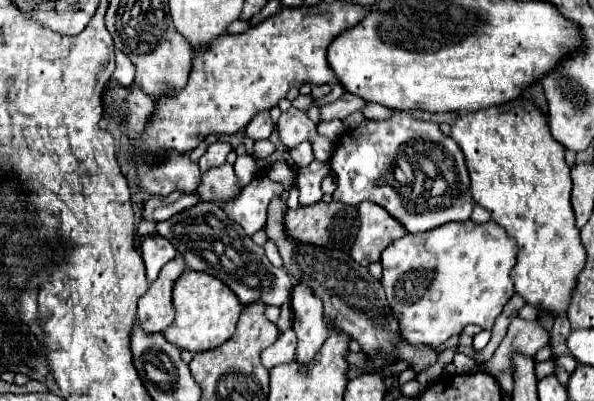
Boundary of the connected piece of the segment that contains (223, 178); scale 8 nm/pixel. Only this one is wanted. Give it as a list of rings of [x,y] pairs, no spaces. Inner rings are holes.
[[[225,164],[221,168],[201,172],[201,182],[199,182],[197,192],[199,192],[201,200],[221,204],[221,202],[227,202],[233,194],[237,194],[239,188],[241,186],[237,184],[237,178],[233,174],[233,166]]]

